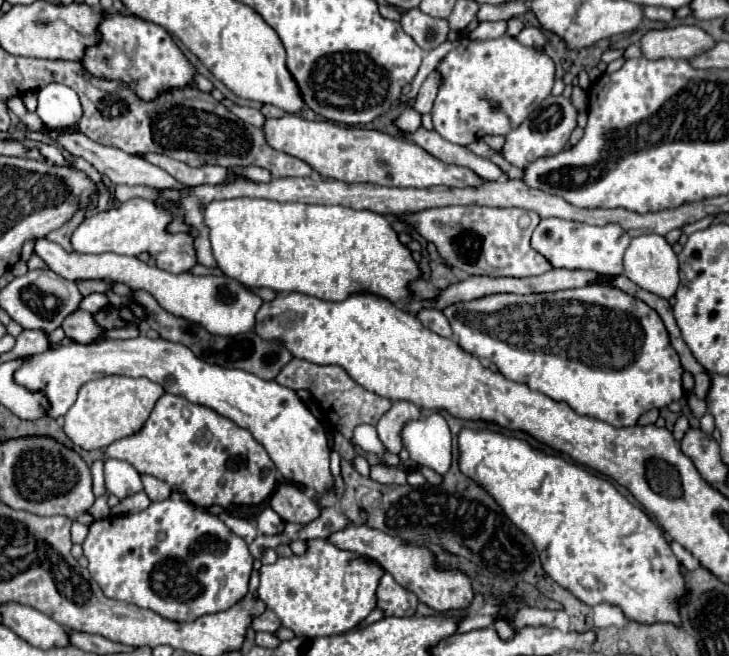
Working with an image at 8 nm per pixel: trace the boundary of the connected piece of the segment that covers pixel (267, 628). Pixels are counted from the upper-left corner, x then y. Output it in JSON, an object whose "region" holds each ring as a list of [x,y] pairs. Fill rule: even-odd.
{"region":[[[265,610],[257,620],[253,620],[255,632],[277,632],[281,628],[281,622],[273,610]]]}

